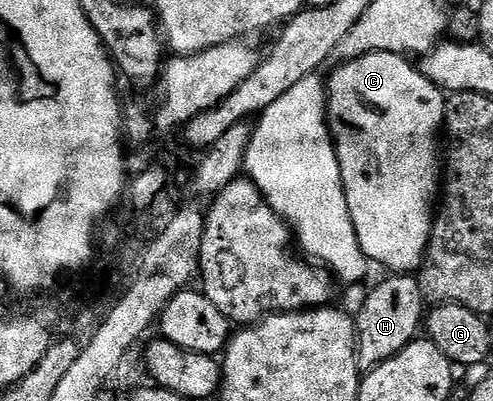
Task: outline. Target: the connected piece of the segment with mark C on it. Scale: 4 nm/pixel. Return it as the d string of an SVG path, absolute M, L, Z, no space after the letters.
M368 53L354 61L338 64L337 85L330 84L325 99L325 115L329 123L329 134L333 137L333 146L339 159L341 178L345 184L347 207L351 211L351 223L355 227L355 235L359 239L359 247L374 266L382 265L397 275L409 275L420 270L423 265L425 248L429 246L429 232L433 230L435 202L439 197L439 186L443 181L443 157L437 154L437 136L440 138L445 124L446 94L436 85L432 85L422 75L420 68L413 65L401 53Z

